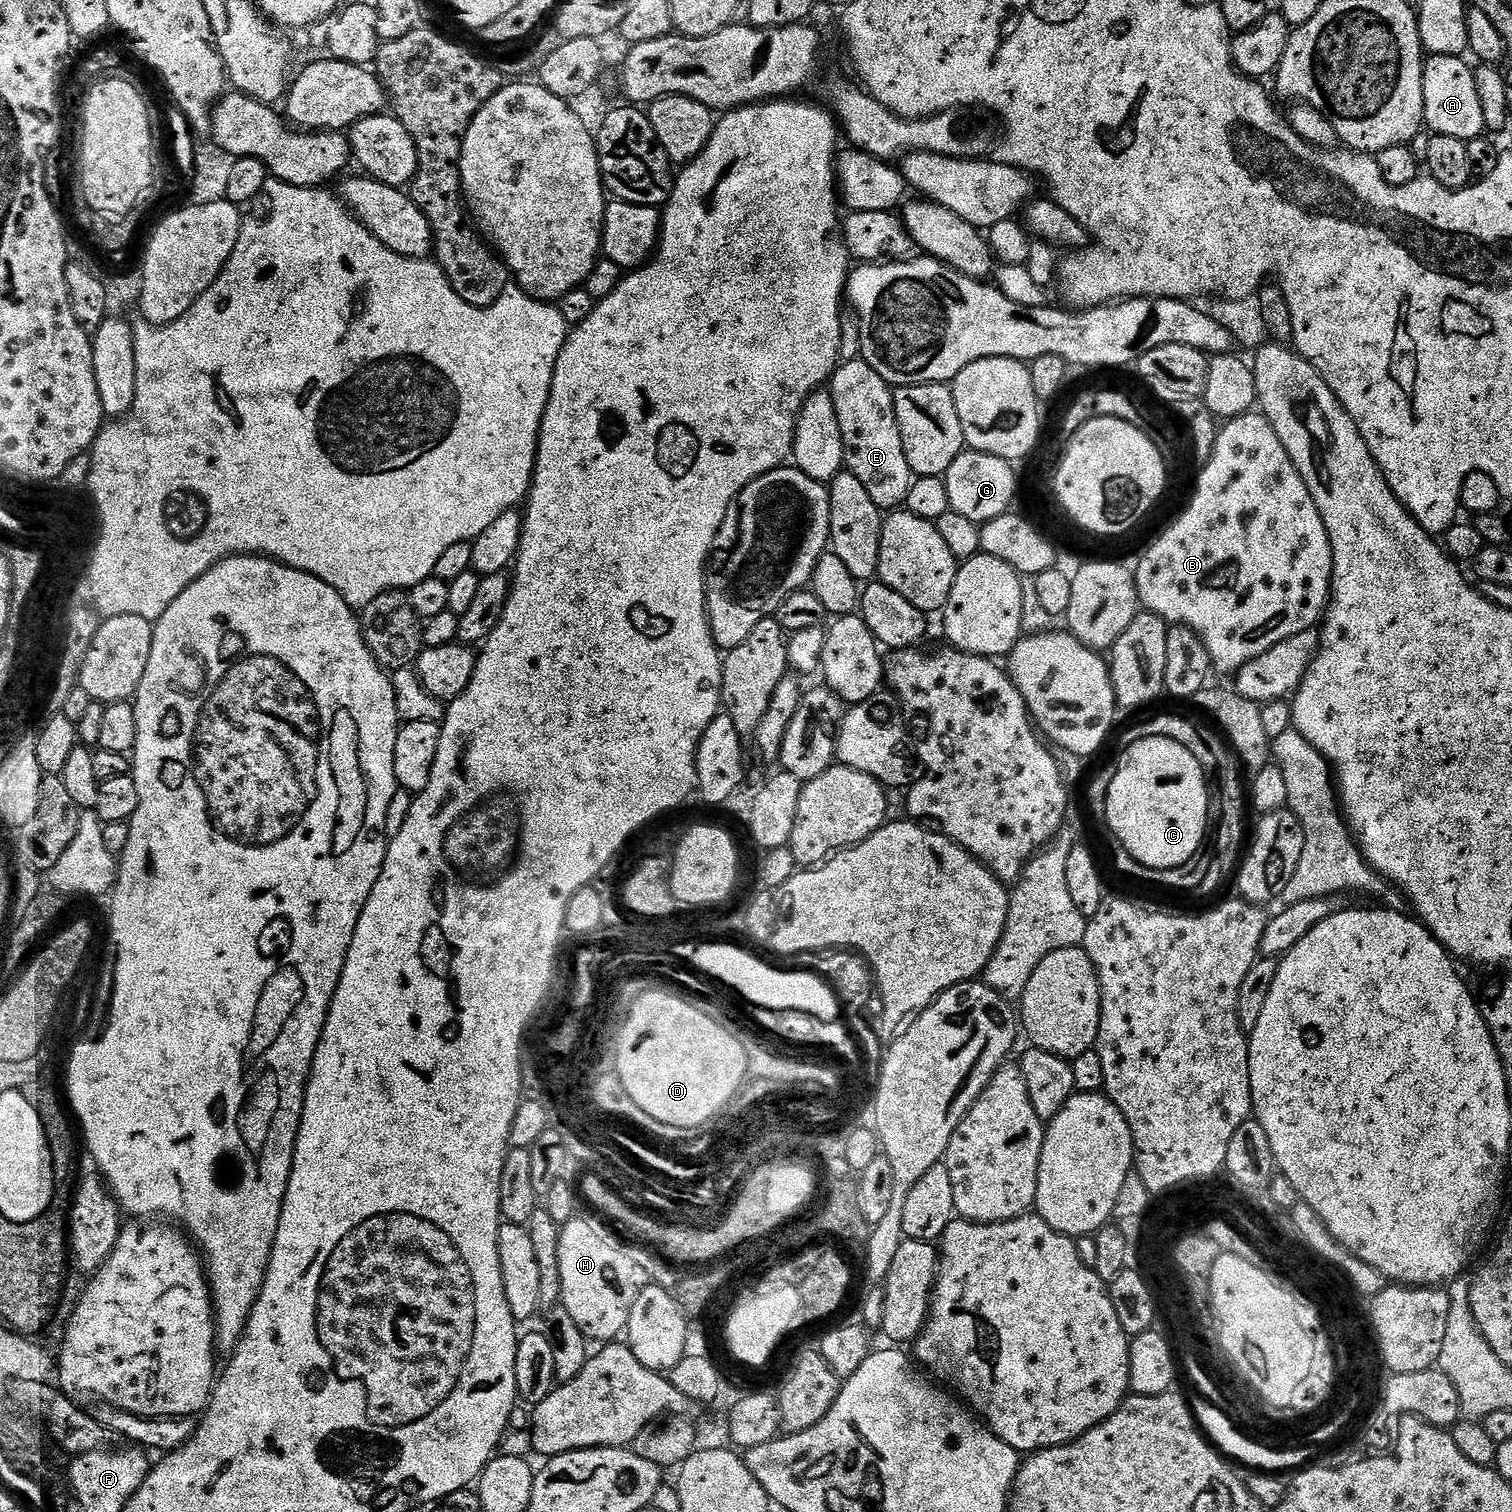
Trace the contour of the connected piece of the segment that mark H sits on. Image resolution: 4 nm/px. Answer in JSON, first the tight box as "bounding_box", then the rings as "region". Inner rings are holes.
{"bounding_box":[558,1214,650,1342],"region":[[[576,1214],[561,1227],[558,1238],[558,1274],[562,1278],[560,1304],[570,1313],[570,1318],[574,1318],[589,1341],[612,1342],[619,1337],[616,1336],[619,1332],[621,1335],[627,1329],[632,1304],[642,1289],[648,1287],[650,1277],[647,1270],[620,1245],[619,1238],[611,1232],[613,1229],[603,1219],[592,1216]]]}

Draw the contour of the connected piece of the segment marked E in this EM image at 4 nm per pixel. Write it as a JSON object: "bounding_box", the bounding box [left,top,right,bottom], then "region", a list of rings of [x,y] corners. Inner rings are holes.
{"bounding_box":[830,358,914,510],"region":[[[855,358],[856,360],[845,359],[843,363],[837,367],[833,372],[830,381],[830,391],[834,398],[834,410],[838,410],[838,426],[842,426],[842,442],[844,443],[844,467],[847,471],[852,472],[858,481],[862,482],[862,485],[866,486],[866,491],[870,494],[870,499],[874,501],[881,510],[896,510],[901,507],[907,501],[908,491],[912,485],[914,479],[912,471],[910,470],[910,462],[906,462],[906,450],[902,450],[902,434],[898,430],[898,418],[896,417],[896,411],[894,410],[894,398],[892,393],[894,391],[893,385],[888,384],[882,378],[882,374],[878,374],[878,370],[874,370],[874,366],[870,366],[863,358]]]}

